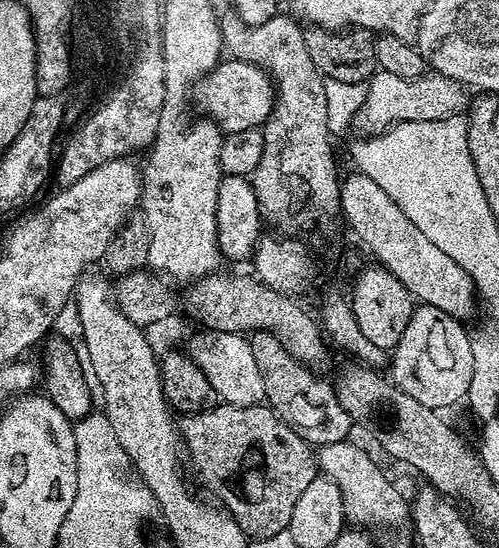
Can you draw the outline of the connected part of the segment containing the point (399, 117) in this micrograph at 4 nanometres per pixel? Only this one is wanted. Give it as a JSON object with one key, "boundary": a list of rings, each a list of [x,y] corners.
{"boundary":[[[376,70],[367,83],[364,103],[354,117],[353,127],[367,137],[380,135],[399,123],[435,121],[447,119],[450,115],[463,115],[468,103],[468,88],[444,75],[424,73],[406,79]]]}

